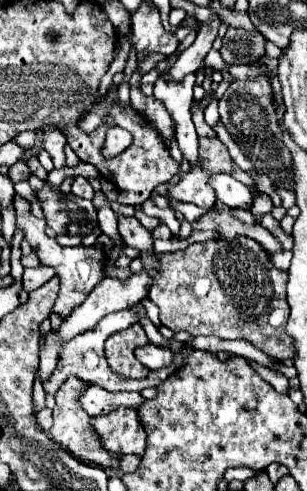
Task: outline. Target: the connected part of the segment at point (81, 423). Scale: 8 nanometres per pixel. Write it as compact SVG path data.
M71 375L71 377L63 383L63 387L59 387L59 391L57 391L57 395L55 395L57 405L55 405L55 409L53 409L55 425L53 425L53 429L51 429L51 439L53 439L55 443L59 443L61 447L65 447L65 451L69 451L73 457L77 457L77 459L81 459L81 461L97 463L97 465L101 465L101 467L119 469L121 457L119 457L119 455L111 455L111 453L107 453L107 451L101 447L97 435L93 433L93 429L91 429L91 425L89 425L89 415L87 415L87 413L77 405L77 401L75 401L77 395L83 393L83 389L87 389L87 383L81 381L81 379L77 379L75 375Z

